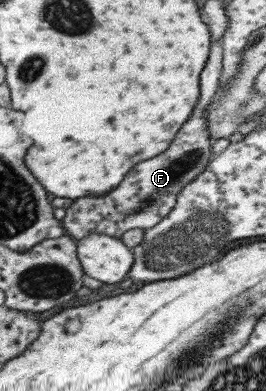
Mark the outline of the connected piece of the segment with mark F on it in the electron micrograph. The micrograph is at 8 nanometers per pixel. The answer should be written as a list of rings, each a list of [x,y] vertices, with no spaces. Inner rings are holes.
[[[223,39],[212,43],[211,55],[205,66],[205,75],[201,77],[201,99],[197,111],[191,115],[189,123],[180,129],[177,137],[166,152],[155,157],[143,160],[129,171],[129,175],[115,191],[105,197],[85,197],[77,199],[65,216],[65,225],[68,233],[78,241],[89,237],[90,234],[106,233],[119,239],[133,229],[148,230],[161,223],[167,215],[172,213],[177,205],[178,197],[185,187],[195,182],[206,170],[206,167],[219,155],[213,151],[212,142],[215,140],[207,124],[207,110],[211,103],[218,99],[219,85],[224,70]]]

